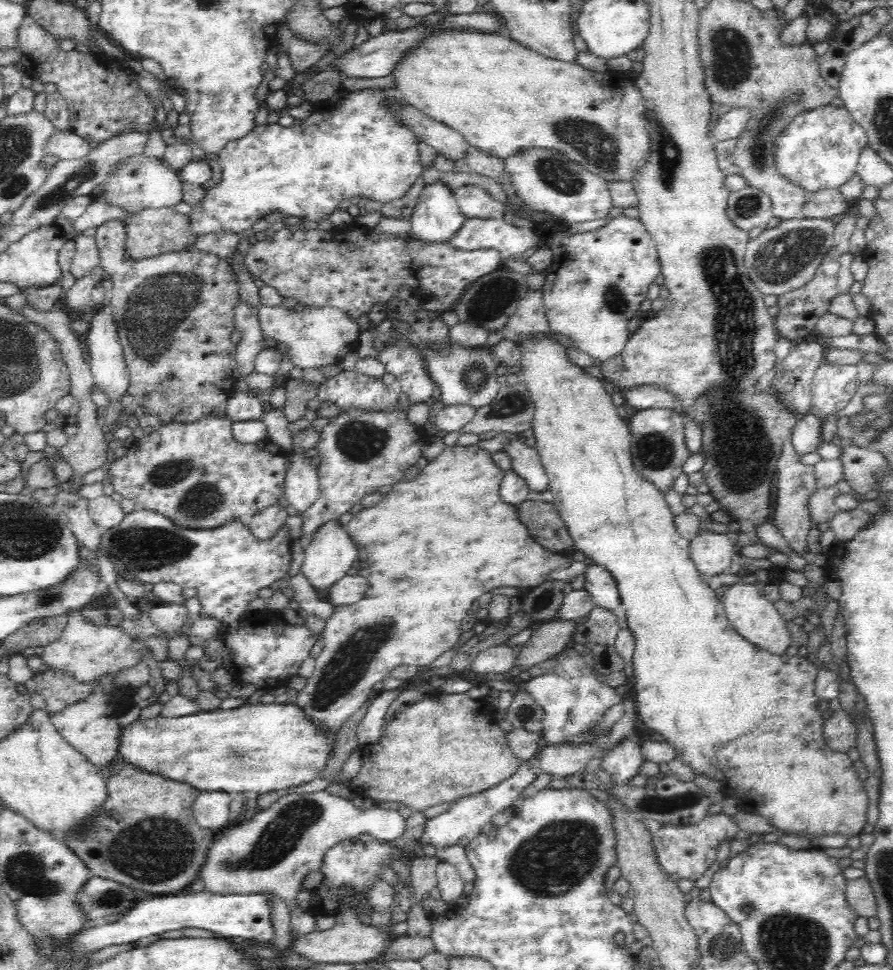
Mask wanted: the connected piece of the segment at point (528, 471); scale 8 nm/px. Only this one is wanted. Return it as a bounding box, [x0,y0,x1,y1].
[503,438,549,495]

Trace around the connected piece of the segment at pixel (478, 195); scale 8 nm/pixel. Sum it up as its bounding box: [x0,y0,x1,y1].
[455,185,505,219]

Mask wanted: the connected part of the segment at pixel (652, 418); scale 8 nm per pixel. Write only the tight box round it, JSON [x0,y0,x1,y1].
[630,408,692,495]

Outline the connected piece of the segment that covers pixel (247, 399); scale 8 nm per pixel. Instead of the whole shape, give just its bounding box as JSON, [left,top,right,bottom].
[225,391,267,422]

